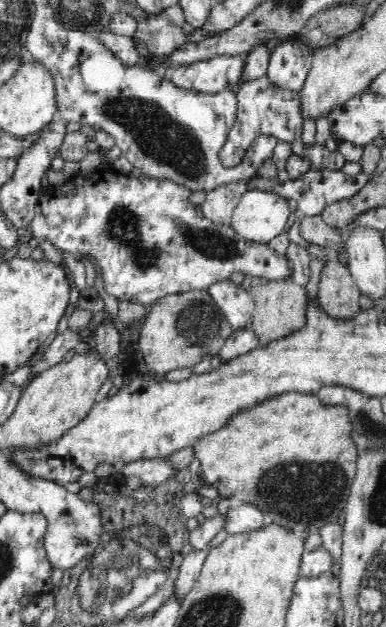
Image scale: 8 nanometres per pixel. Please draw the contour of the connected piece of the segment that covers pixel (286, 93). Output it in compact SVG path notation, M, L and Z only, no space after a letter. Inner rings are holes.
M263 75L255 82L242 83L241 87L235 89L235 93L237 102L235 123L219 154L223 166L235 167L243 159L245 152L255 141L255 138L269 135L288 143L291 143L293 139L299 139L304 120L300 112L300 92L277 88L277 85L266 75Z

